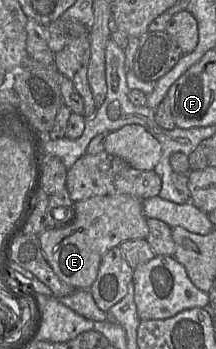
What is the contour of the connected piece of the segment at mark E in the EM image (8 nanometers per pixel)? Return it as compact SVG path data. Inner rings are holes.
M111 195L77 201L74 204L75 219L71 225L64 228L47 228L42 232L38 236L41 249L59 279L76 290L89 290L96 280L102 258L111 248L118 247L127 240L146 239L149 229L142 207L143 200L131 195Z

